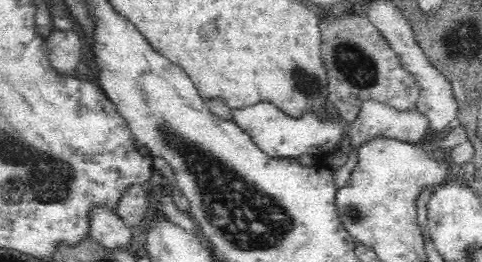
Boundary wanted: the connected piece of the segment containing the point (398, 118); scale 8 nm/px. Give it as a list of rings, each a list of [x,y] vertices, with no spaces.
[[[368,100],[361,104],[361,112],[358,118],[352,122],[350,136],[350,151],[348,153],[348,161],[339,169],[334,171],[334,183],[337,188],[342,188],[350,180],[354,168],[358,162],[358,149],[365,142],[376,137],[393,138],[408,143],[420,143],[424,140],[424,136],[428,134],[430,128],[430,121],[426,119],[426,115],[421,114],[417,109],[414,110],[396,110],[374,100]]]

